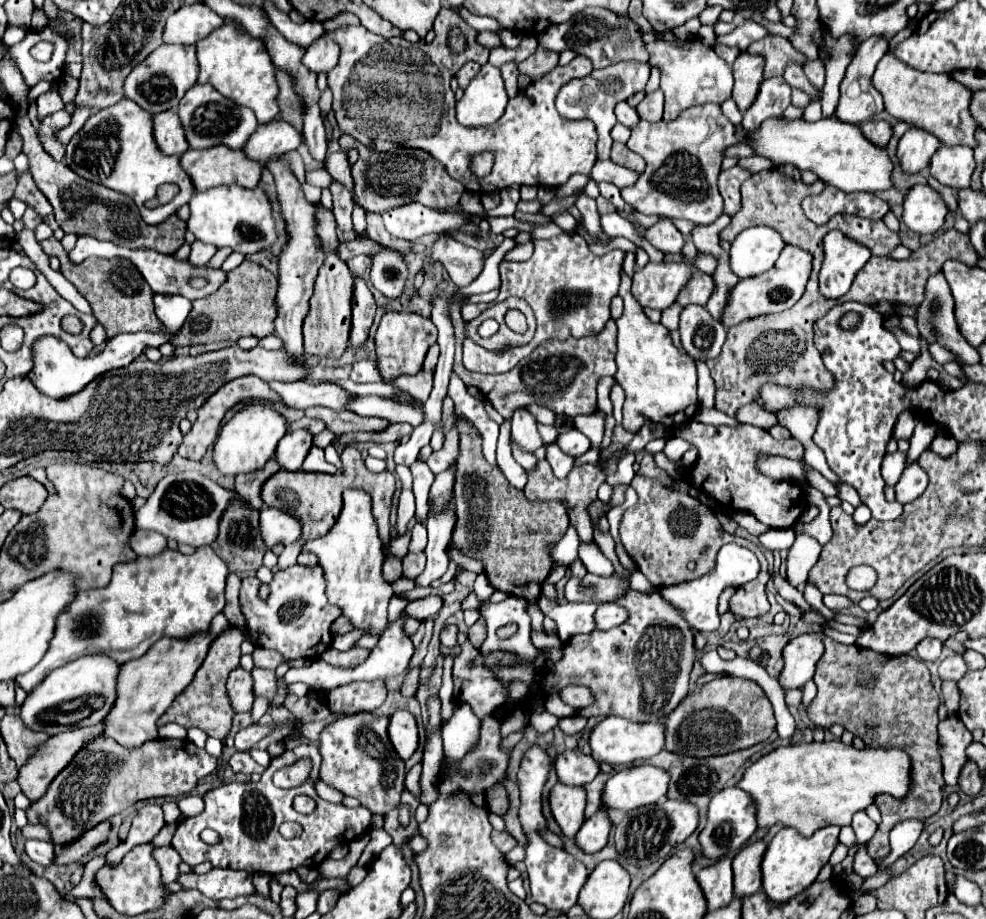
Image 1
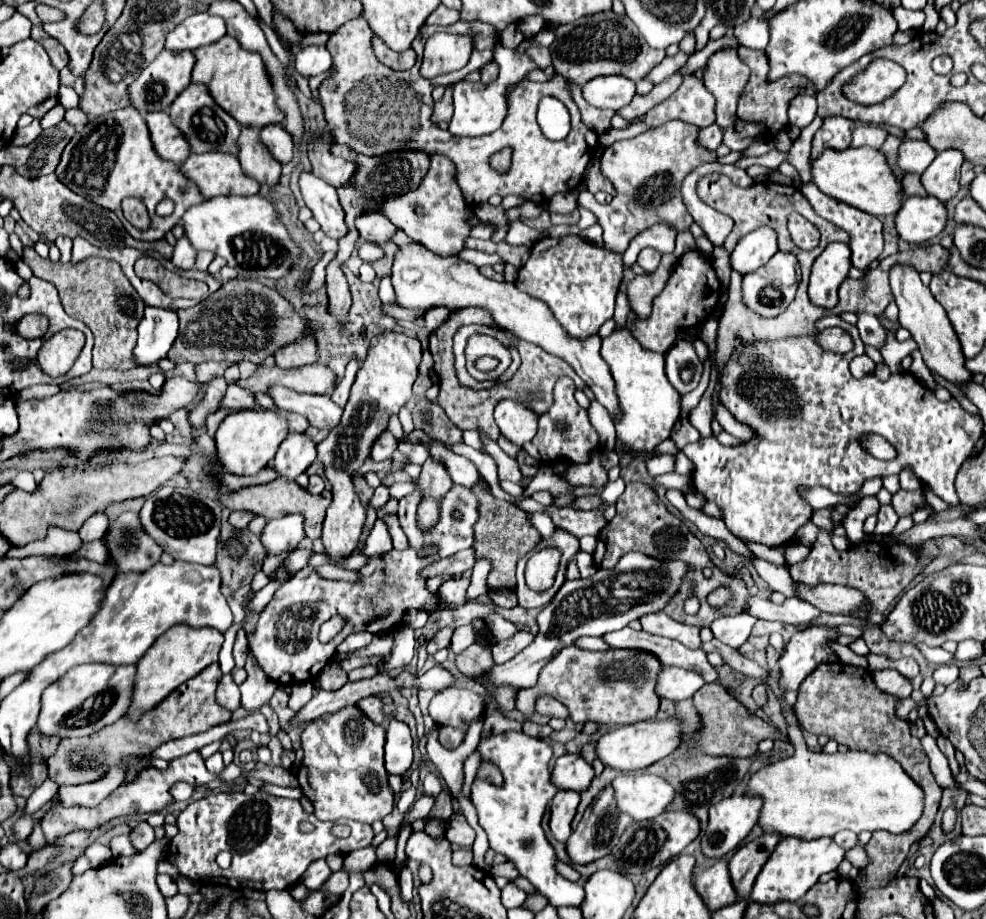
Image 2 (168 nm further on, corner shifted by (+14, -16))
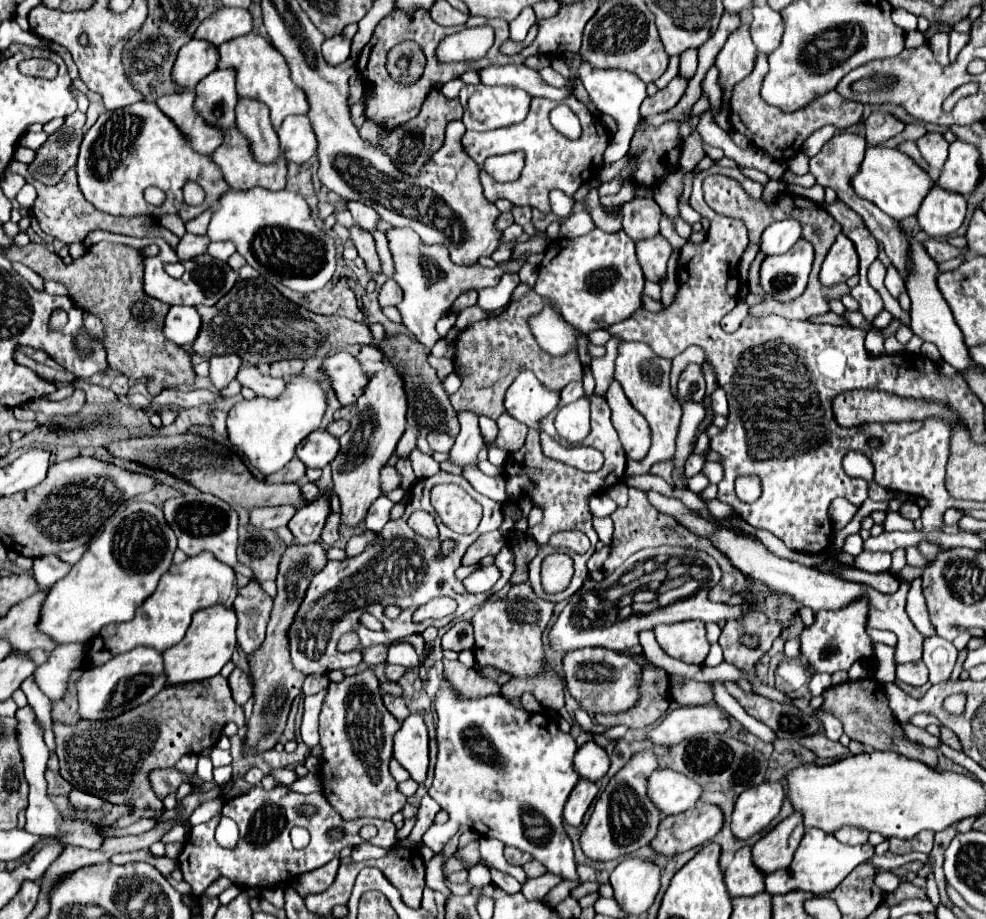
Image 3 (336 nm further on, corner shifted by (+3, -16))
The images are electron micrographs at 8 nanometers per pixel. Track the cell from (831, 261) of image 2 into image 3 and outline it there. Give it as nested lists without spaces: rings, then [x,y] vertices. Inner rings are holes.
[[[844,234],[836,238],[832,244],[822,270],[820,270],[820,282],[826,288],[832,288],[840,282],[846,282],[858,272],[858,256],[852,240],[848,240]]]

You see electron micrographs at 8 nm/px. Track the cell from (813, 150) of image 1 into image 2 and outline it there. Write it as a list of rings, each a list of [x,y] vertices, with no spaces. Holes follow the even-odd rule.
[[[849,148],[849,150],[825,150],[811,166],[813,184],[827,196],[833,196],[857,210],[869,212],[871,216],[893,216],[901,208],[903,186],[895,172],[887,164],[881,150],[875,148]]]

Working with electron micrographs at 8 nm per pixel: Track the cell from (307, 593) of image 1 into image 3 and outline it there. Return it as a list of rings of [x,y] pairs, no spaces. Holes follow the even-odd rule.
[[[438,472],[436,476],[430,476],[426,480],[418,480],[412,488],[414,492],[414,500],[406,506],[406,512],[402,518],[398,520],[390,520],[382,532],[378,534],[378,538],[366,546],[366,550],[360,556],[342,560],[342,562],[328,562],[310,582],[306,596],[288,628],[288,650],[290,650],[290,658],[292,664],[298,672],[310,676],[310,674],[328,674],[336,668],[352,668],[358,666],[362,662],[362,654],[360,650],[352,650],[352,652],[340,652],[338,650],[338,640],[342,634],[346,632],[356,632],[360,636],[360,644],[362,646],[372,646],[372,644],[392,644],[392,640],[408,636],[408,634],[420,634],[424,632],[428,626],[436,626],[442,628],[446,626],[450,620],[462,616],[464,612],[480,606],[482,602],[486,602],[494,592],[498,592],[512,576],[514,572],[514,558],[512,558],[512,548],[506,545],[495,557],[495,565],[500,570],[500,580],[496,582],[496,586],[488,592],[482,594],[470,594],[464,590],[462,582],[454,580],[454,570],[460,566],[460,560],[466,552],[466,548],[482,534],[482,532],[490,532],[490,530],[498,530],[502,526],[502,512],[500,512],[500,504],[482,494],[478,494],[466,478],[462,476],[454,476],[448,472]],[[436,484],[458,484],[472,496],[478,500],[482,506],[482,519],[480,526],[476,532],[468,534],[468,536],[460,536],[452,530],[448,530],[444,524],[440,524],[440,520],[436,518],[436,512],[430,504],[430,490]],[[414,510],[424,510],[430,512],[436,518],[436,524],[440,528],[440,536],[436,540],[426,540],[422,536],[418,536],[416,532],[412,532],[406,524],[408,516]],[[452,538],[458,542],[456,550],[442,558],[442,560],[434,560],[434,554],[438,552],[438,546],[442,540]],[[410,578],[410,584],[408,584]],[[426,582],[428,582],[428,596],[426,596]],[[432,582],[432,584],[430,584]],[[434,596],[448,596],[454,598],[458,608],[454,614],[442,618],[442,620],[424,620],[420,624],[414,624],[412,614],[418,610],[418,606],[426,604],[430,598]],[[424,598],[424,600],[422,600]],[[388,604],[396,604],[402,608],[400,616],[396,620],[390,620],[384,616],[384,608]],[[362,612],[372,612],[384,626],[382,632],[370,632],[368,628],[360,628],[358,626],[358,616]]]

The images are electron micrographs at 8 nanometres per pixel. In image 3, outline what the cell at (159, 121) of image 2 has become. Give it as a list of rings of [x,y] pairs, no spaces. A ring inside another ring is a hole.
[[[194,90],[162,96],[160,100],[156,100],[156,104],[176,124],[176,128],[184,134],[184,138],[198,154],[210,156],[222,144],[224,136],[220,136],[216,128],[208,128],[208,124],[204,124],[204,120],[200,120],[196,112],[192,112]]]

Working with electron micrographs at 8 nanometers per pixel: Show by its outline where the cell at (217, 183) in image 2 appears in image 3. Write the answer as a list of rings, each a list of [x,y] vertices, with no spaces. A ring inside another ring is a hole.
[[[232,132],[210,158],[222,170],[232,190],[250,190],[256,186],[282,190],[286,186],[286,158],[274,164],[258,164],[248,150],[248,140],[240,132]]]

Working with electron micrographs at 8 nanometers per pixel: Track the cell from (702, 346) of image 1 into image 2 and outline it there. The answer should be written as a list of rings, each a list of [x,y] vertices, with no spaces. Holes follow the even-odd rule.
[[[677,340],[673,344],[673,348],[665,354],[665,374],[681,396],[697,388],[703,366],[695,354],[693,344],[685,340]]]

